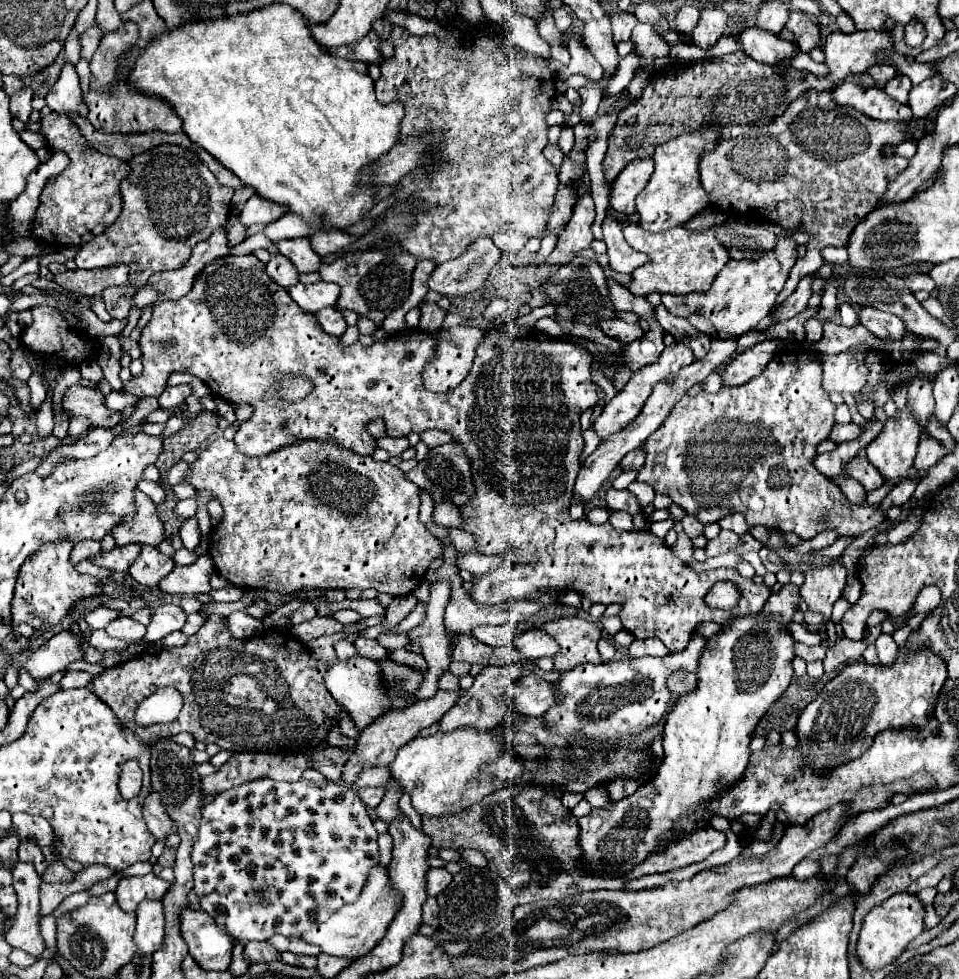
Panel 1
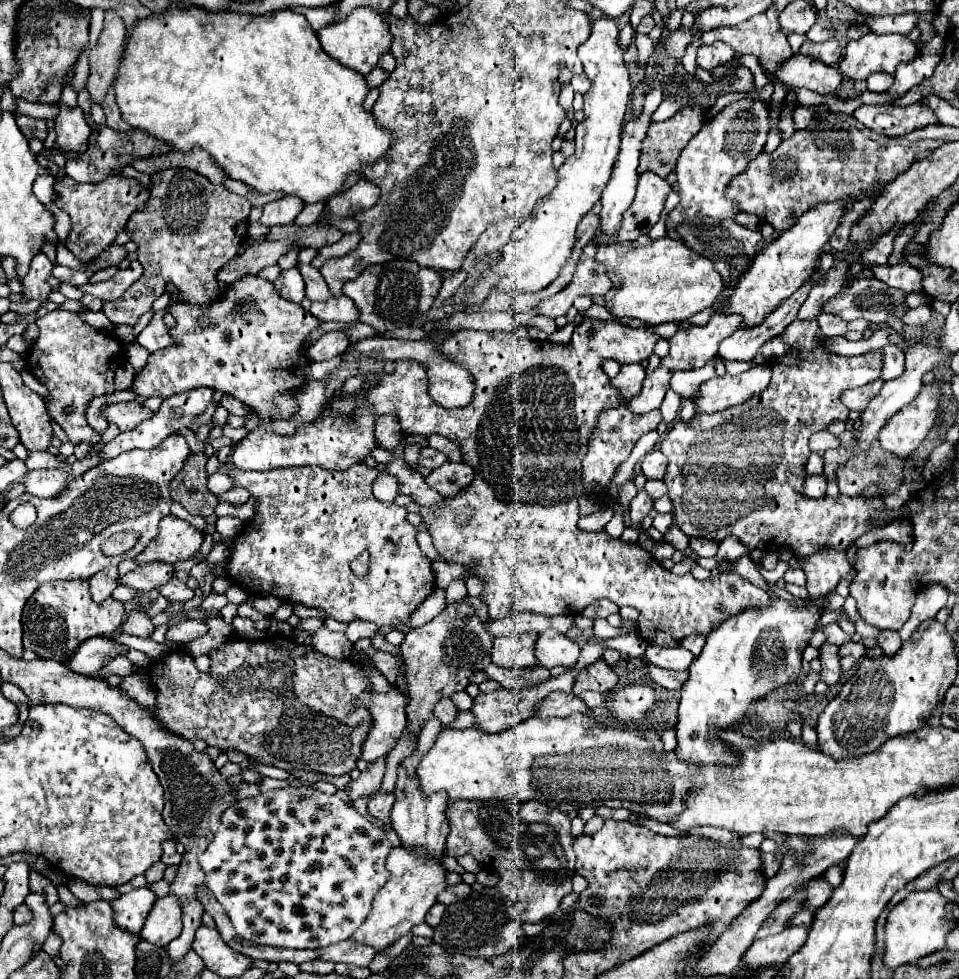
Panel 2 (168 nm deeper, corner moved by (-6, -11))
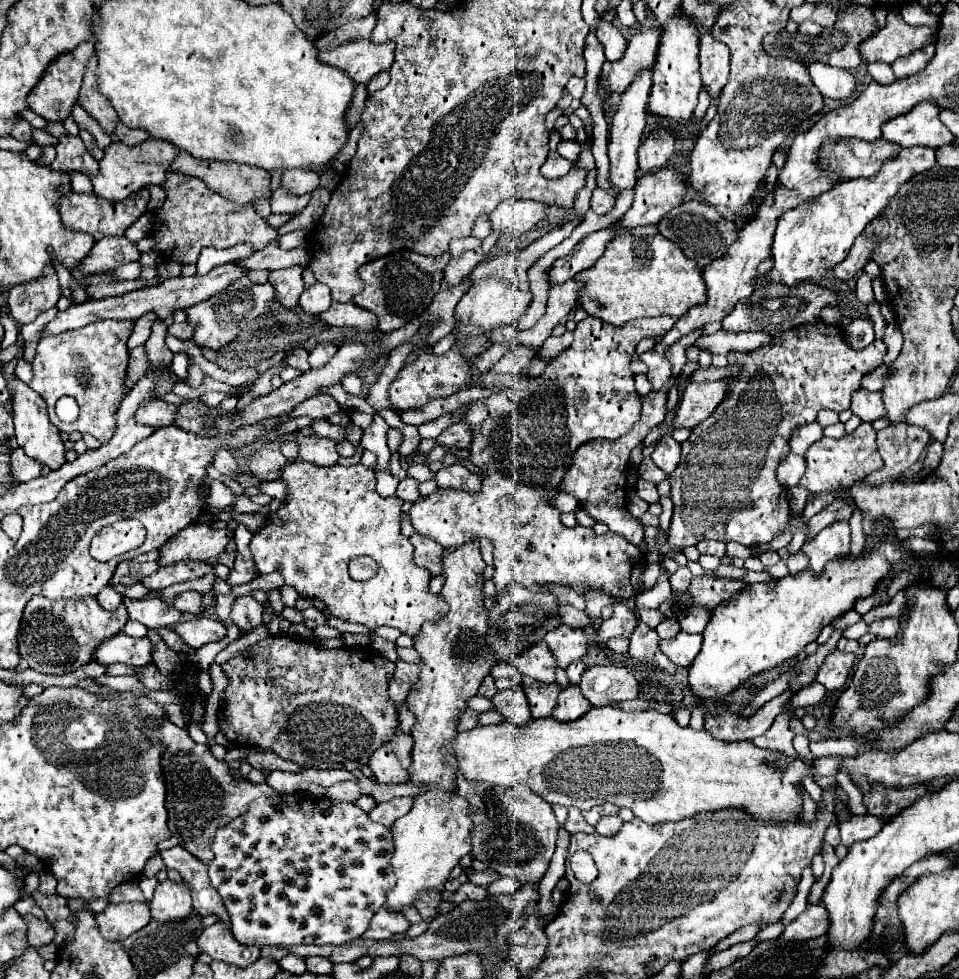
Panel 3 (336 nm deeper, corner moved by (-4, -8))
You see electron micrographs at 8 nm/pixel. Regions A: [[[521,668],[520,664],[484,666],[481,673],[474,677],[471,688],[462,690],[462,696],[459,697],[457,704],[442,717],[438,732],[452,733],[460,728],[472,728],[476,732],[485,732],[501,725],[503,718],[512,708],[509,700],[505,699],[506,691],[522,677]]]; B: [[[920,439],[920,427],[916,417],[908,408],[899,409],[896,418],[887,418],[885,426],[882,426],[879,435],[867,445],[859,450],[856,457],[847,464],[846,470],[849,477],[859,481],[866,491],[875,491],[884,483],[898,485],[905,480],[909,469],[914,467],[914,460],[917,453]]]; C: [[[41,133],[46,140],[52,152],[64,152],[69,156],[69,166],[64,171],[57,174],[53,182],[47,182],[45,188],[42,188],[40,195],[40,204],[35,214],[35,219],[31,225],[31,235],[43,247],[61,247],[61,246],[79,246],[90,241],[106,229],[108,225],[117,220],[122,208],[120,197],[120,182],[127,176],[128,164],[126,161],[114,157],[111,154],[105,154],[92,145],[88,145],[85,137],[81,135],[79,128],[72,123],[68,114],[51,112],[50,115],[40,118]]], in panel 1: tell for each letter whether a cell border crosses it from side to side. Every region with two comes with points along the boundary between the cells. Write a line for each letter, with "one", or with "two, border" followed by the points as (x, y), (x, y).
A: one
B: two, border (865, 449), (865, 456), (868, 462), (884, 482)
C: one

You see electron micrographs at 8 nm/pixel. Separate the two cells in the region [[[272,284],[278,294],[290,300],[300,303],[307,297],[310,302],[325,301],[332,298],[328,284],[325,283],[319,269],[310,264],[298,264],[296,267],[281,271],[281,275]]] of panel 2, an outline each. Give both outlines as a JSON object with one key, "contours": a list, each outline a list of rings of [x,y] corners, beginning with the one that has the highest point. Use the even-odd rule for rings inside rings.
{"contours":[[[[298,264],[298,268],[303,281],[305,281],[305,293],[310,302],[325,301],[332,298],[328,284],[325,283],[323,276],[319,273],[319,269],[313,268],[310,264]]],[[[296,267],[281,271],[281,275],[272,284],[278,294],[290,302],[300,303],[306,297],[305,281]]]]}

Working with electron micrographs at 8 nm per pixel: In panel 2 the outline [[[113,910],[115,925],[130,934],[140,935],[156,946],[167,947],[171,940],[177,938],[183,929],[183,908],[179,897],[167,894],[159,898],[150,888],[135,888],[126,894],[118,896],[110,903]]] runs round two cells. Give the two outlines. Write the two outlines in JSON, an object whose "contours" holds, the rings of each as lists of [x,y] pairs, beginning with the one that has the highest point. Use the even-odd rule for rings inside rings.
{"contours":[[[[135,888],[111,902],[113,920],[121,930],[140,935],[145,920],[158,896],[150,888]]],[[[169,893],[163,898],[158,897],[140,930],[140,939],[167,947],[171,940],[181,934],[182,917],[183,908],[178,896]]]]}

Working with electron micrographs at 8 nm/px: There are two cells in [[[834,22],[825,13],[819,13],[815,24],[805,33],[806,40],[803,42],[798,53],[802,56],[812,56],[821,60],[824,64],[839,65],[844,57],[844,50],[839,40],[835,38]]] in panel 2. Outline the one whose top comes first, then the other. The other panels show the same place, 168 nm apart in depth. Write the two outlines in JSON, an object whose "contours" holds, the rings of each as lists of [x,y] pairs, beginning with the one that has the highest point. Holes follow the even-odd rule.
{"contours":[[[[819,13],[815,24],[805,33],[806,39],[815,43],[824,42],[835,36],[834,22],[825,13]]],[[[835,37],[820,43],[806,39],[798,53],[801,53],[802,56],[812,56],[831,66],[839,65],[844,57],[844,50]]]]}

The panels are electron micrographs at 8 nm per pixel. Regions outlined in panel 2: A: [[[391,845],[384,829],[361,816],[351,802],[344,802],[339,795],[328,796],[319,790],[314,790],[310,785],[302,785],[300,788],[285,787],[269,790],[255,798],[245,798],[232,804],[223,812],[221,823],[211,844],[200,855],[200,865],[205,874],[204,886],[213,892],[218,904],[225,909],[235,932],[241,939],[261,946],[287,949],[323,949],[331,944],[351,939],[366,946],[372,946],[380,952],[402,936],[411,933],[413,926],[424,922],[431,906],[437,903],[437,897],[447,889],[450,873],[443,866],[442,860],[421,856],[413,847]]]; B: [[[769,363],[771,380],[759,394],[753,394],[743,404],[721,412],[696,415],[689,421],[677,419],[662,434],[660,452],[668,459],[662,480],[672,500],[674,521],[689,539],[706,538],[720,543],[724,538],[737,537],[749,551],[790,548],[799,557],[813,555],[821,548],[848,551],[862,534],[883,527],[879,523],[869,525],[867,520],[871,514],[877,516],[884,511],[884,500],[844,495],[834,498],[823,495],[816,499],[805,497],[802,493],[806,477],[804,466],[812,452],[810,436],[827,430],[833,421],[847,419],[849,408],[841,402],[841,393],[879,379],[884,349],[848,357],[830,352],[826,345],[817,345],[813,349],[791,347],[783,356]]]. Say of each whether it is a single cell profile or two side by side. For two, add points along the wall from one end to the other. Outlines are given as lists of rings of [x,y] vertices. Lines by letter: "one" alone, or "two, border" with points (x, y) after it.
A: two, border (393, 846), (385, 859), (389, 873), (386, 882), (372, 899), (371, 911), (351, 938)
B: one

